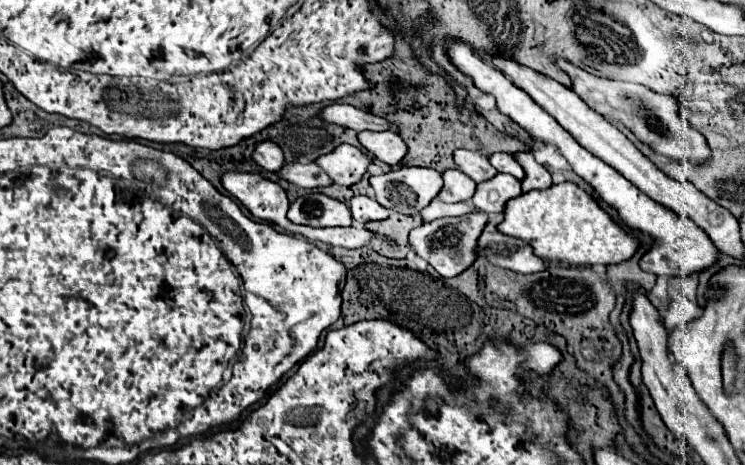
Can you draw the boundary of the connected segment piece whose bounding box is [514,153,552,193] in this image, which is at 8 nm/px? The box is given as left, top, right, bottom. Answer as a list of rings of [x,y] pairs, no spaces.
[[[516,153],[514,157],[526,171],[526,179],[522,181],[522,193],[528,193],[532,189],[548,189],[552,185],[552,177],[548,169],[536,163],[536,159],[530,153]]]

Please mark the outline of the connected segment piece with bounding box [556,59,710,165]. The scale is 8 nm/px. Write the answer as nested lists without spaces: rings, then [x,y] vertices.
[[[558,59],[556,63],[564,71],[568,71],[568,75],[574,83],[572,91],[582,101],[586,101],[586,105],[590,105],[596,113],[600,113],[604,117],[610,117],[610,119],[624,123],[642,143],[648,143],[660,155],[688,161],[692,165],[702,165],[708,161],[708,157],[710,157],[708,143],[704,141],[704,137],[698,131],[694,131],[692,127],[686,127],[686,121],[680,115],[678,99],[674,99],[670,95],[654,95],[654,91],[650,91],[644,85],[612,81],[612,79],[602,79],[602,77],[590,75],[590,73],[570,65],[564,59]]]

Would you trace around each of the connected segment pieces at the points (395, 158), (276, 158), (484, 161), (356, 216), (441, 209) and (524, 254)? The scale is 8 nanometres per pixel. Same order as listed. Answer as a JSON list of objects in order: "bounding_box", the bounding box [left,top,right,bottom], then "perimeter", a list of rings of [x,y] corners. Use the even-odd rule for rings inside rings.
[{"bounding_box":[358,131,408,165],"perimeter":[[[362,131],[358,133],[358,141],[372,157],[388,165],[398,165],[408,151],[408,147],[404,147],[404,141],[396,131],[382,131],[382,133]]]},{"bounding_box":[254,141,284,173],"perimeter":[[[264,141],[254,149],[254,161],[270,173],[278,173],[284,167],[284,153],[276,143]]]},{"bounding_box":[454,149,498,183],"perimeter":[[[458,149],[454,151],[454,161],[456,161],[456,167],[466,173],[470,179],[474,179],[476,183],[482,183],[482,181],[488,181],[492,179],[498,171],[490,165],[488,157],[482,155],[482,153],[476,153],[476,151],[466,151],[466,149]]]},{"bounding_box":[348,195,390,223],"perimeter":[[[358,195],[354,199],[348,201],[350,211],[352,211],[352,219],[356,223],[368,223],[368,221],[380,221],[386,219],[390,215],[390,211],[386,211],[382,205],[378,205],[374,199]]]},{"bounding_box":[420,199,478,223],"perimeter":[[[434,199],[434,203],[430,203],[430,207],[426,207],[420,215],[422,215],[424,223],[428,223],[428,221],[434,221],[438,217],[460,217],[460,215],[474,213],[474,211],[478,211],[478,209],[470,201],[448,205],[448,203],[442,203],[440,199]]]},{"bounding_box":[478,215,548,273],"perimeter":[[[490,215],[490,223],[478,239],[478,255],[484,255],[492,265],[518,273],[536,273],[548,269],[546,259],[536,257],[528,243],[516,237],[502,235],[496,229],[502,219],[502,215]]]}]

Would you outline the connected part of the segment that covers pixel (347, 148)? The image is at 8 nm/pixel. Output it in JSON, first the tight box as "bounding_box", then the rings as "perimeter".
{"bounding_box":[316,145,372,187],"perimeter":[[[342,145],[336,147],[336,151],[332,151],[330,155],[318,159],[316,163],[330,175],[334,183],[352,187],[364,177],[372,159],[352,145]]]}

